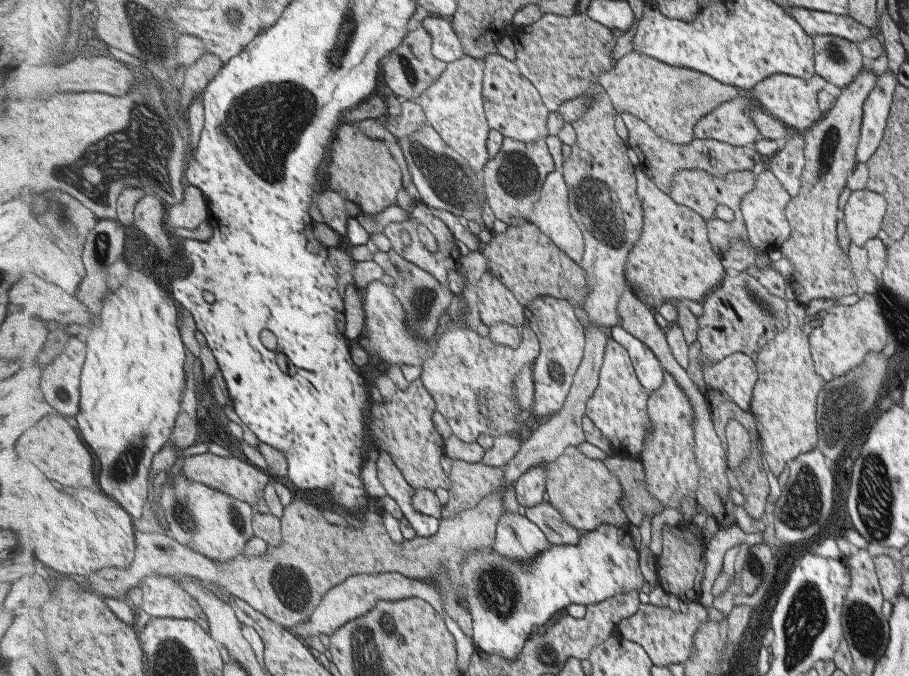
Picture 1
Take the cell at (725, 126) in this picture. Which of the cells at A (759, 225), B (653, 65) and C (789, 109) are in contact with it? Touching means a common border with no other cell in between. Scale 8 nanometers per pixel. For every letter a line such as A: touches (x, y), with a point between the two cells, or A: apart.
A: apart
B: touches (723, 102)
C: touches (756, 101)

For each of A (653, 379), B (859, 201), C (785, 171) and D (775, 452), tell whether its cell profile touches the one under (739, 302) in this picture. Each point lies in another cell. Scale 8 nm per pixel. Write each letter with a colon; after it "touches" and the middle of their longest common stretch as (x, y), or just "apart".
A: apart
B: apart
C: apart
D: touches (776, 332)

